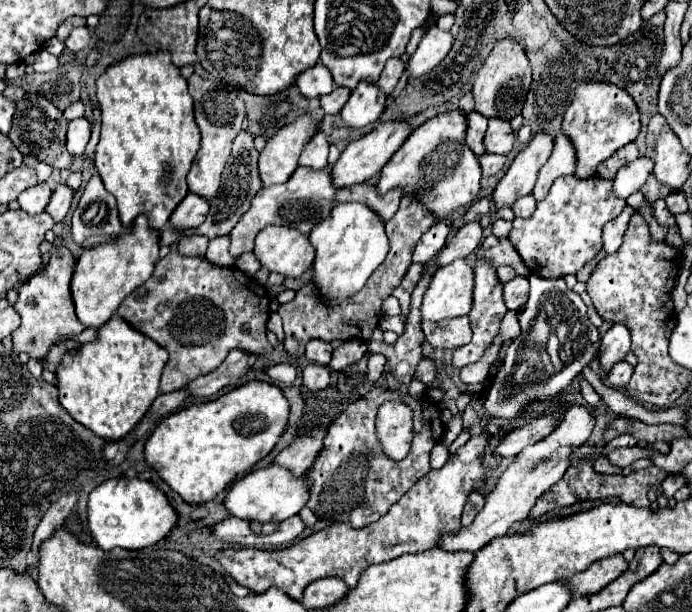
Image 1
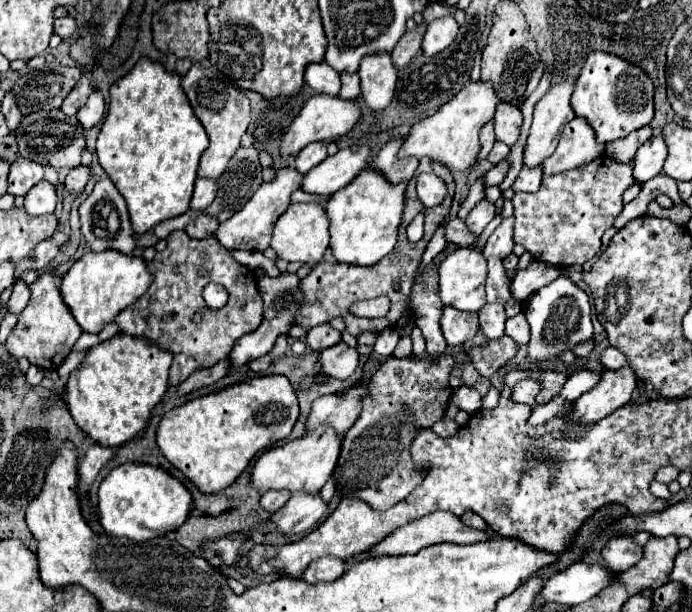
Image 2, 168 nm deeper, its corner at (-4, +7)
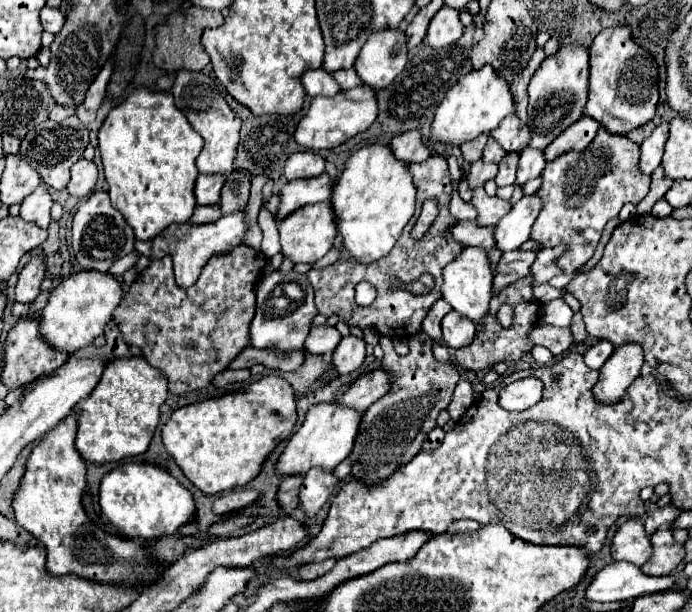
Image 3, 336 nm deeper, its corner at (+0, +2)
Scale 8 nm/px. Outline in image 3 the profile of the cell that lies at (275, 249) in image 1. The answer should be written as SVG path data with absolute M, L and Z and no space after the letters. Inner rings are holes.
M316 202L302 206L300 210L292 212L288 218L278 222L280 230L280 242L282 242L282 254L288 256L292 262L316 262L320 260L334 244L334 238L338 234L336 230L336 214L332 210L332 202Z

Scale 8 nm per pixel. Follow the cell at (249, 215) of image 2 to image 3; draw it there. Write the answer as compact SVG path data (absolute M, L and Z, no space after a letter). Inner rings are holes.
M236 212L236 214L228 214L218 218L212 224L194 224L194 222L186 222L186 224L172 224L168 226L168 230L160 232L154 240L152 240L152 254L150 260L158 260L162 256L170 256L174 262L174 278L176 284L186 288L192 286L202 268L208 264L208 260L212 256L220 256L220 254L228 254L232 252L232 248L240 246L244 240L244 232L246 232L246 224L244 224L244 212Z

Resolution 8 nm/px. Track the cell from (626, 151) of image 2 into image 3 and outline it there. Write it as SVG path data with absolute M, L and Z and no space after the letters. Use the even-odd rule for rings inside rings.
M646 122L644 126L640 126L640 128L636 128L636 130L630 130L630 132L628 132L628 138L632 138L632 142L636 142L636 144L642 144L642 142L652 134L654 128L656 128L654 122Z

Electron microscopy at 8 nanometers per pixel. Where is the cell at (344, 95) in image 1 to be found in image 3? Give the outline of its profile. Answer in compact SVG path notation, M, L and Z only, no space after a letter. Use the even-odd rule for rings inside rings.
M354 68L336 70L336 72L334 72L334 78L336 78L336 82L342 86L342 90L350 90L350 88L356 88L356 86L362 84L360 78L358 78L358 74L354 72Z

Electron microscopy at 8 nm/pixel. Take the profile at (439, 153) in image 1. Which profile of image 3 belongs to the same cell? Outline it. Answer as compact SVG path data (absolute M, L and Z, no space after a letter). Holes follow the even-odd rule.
M484 66L480 70L472 70L470 74L460 78L460 82L452 86L452 90L448 90L432 122L432 140L460 146L462 142L474 140L480 134L490 134L510 114L514 114L510 84L500 78L492 66Z

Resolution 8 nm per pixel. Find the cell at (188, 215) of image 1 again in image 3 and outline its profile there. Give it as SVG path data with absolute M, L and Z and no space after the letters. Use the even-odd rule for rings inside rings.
M200 174L198 180L196 180L196 200L200 206L206 206L206 204L216 204L220 200L220 190L224 186L224 178L222 174Z

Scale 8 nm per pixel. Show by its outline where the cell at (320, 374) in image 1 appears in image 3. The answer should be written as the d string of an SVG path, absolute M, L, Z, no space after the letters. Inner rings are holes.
M344 336L334 350L332 364L338 370L338 374L350 374L354 372L366 358L366 342L358 336Z

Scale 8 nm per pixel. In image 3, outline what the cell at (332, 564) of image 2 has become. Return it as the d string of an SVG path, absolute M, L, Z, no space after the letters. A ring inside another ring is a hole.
M328 558L328 560L324 560L324 562L310 562L310 564L302 564L302 566L300 566L300 570L298 570L298 574L300 574L300 578L302 578L302 580L314 580L314 578L318 578L318 576L326 574L334 564L336 564L336 560L334 560L334 558Z

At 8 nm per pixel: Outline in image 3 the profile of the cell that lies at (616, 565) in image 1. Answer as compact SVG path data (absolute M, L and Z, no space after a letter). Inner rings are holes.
M640 518L626 520L614 534L612 558L644 566L650 556L652 556L652 544L644 532L642 520Z

